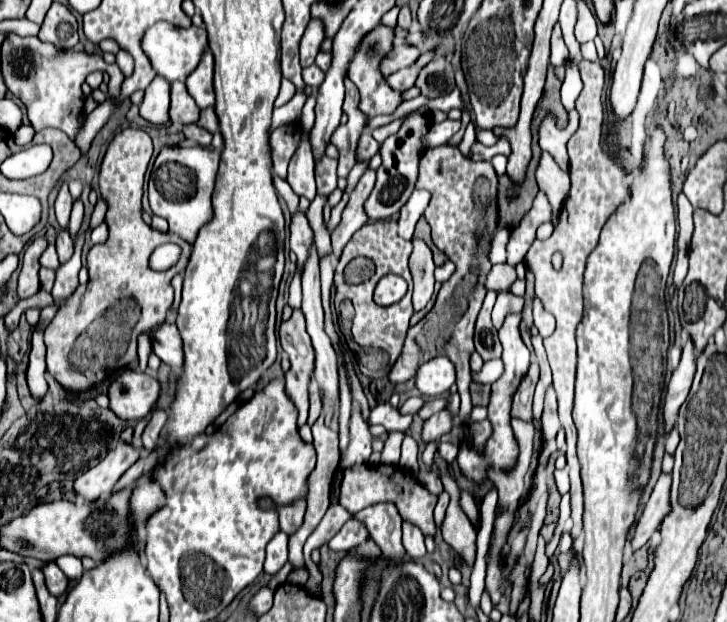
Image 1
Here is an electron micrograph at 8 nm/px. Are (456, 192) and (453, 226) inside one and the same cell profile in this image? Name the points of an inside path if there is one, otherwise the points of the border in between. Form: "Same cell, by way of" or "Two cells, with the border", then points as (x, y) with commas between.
Same cell, by way of (458, 210)

